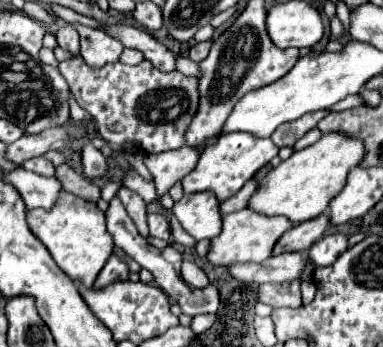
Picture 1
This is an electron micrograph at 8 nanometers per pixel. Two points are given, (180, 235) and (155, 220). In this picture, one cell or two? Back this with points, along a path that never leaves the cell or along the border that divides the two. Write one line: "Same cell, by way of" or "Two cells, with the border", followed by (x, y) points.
Two cells, with the border (170, 217), (169, 222), (171, 225), (172, 239)

